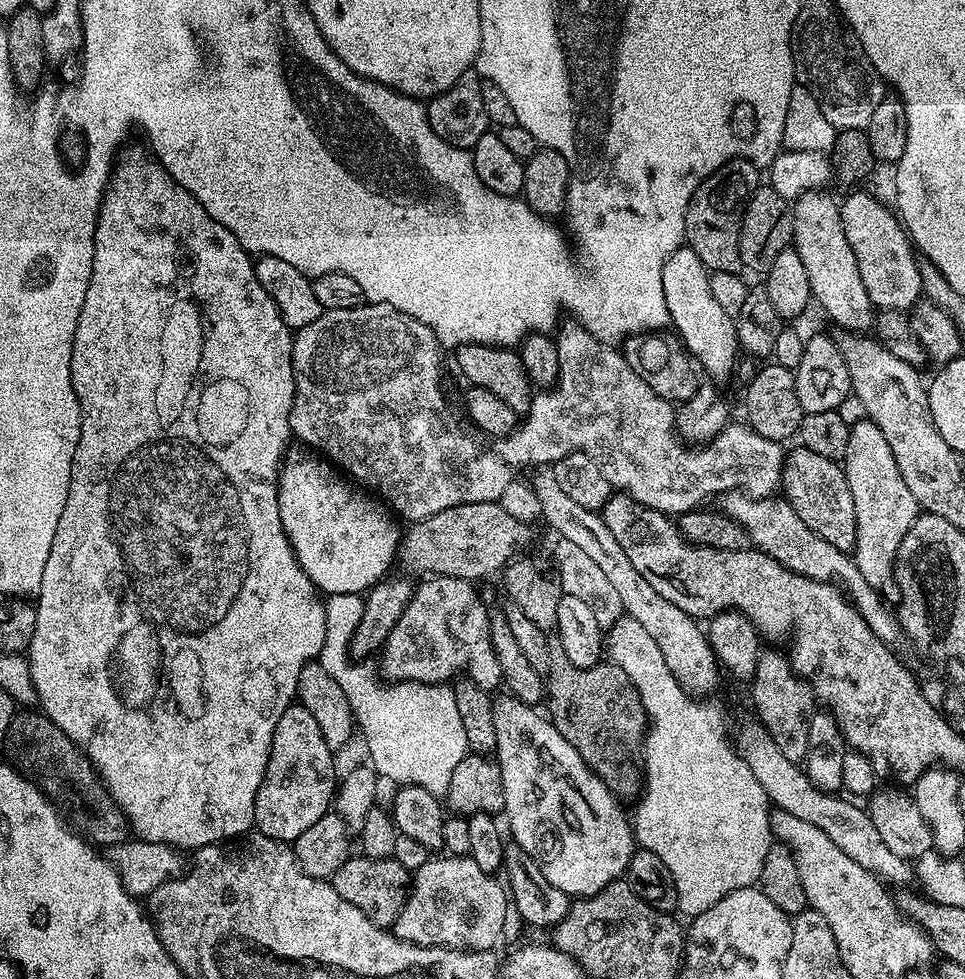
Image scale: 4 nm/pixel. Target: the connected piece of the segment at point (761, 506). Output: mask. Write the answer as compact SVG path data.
M737 490L725 493L720 503L721 511L746 529L749 541L757 551L773 557L784 568L794 573L839 586L880 641L889 646L896 646L896 643L903 641L900 621L890 608L886 608L887 603L880 593L874 591L866 578L859 573L855 561L847 553L826 542L824 538L813 534L787 500L780 496L752 497Z

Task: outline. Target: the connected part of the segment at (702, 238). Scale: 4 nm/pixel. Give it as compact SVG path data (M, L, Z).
M727 160L721 168L714 170L714 174L707 176L692 195L686 210L684 238L687 247L692 248L712 272L741 271L740 223L744 208L761 180L761 173L749 160Z

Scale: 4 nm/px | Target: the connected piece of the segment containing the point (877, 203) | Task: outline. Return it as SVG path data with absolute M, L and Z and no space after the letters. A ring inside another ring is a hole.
M852 190L840 204L842 226L846 230L846 242L850 242L850 250L854 250L854 262L858 262L858 274L862 274L862 286L866 286L866 294L870 302L877 309L898 310L907 313L912 305L922 296L922 278L918 253L912 240L908 237L908 230L900 222L900 217L891 207L888 208L876 196L871 196L864 190Z

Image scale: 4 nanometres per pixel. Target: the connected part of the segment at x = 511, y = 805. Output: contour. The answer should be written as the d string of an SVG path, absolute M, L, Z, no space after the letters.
M515 698L507 699L497 699L494 710L494 759L502 770L502 786L506 790L503 815L508 816L507 831L510 836L512 831L515 844L538 862L538 870L546 874L546 882L558 886L558 890L570 898L598 894L625 875L632 853L638 848L633 821L629 813L628 816L624 813L625 805L608 789L606 782L590 770L582 754L562 738L543 711Z

